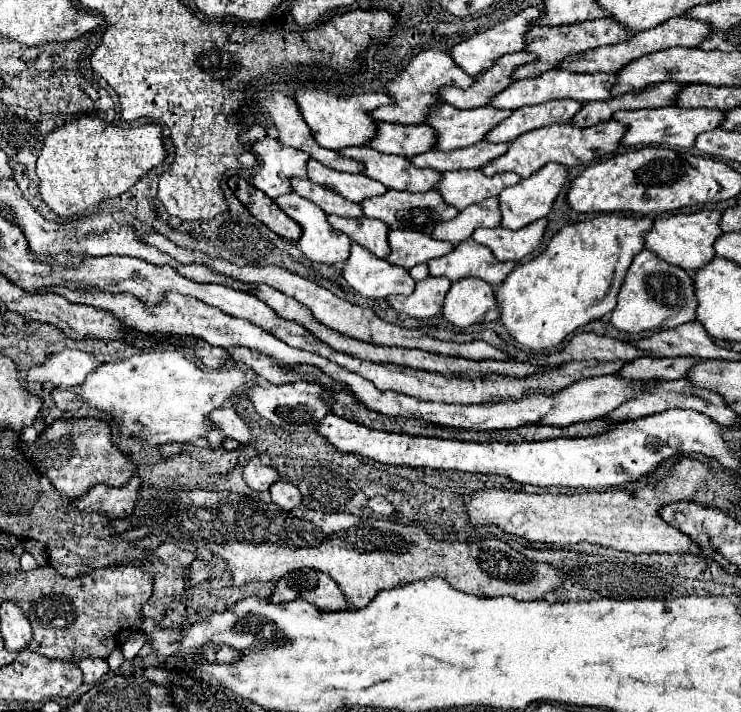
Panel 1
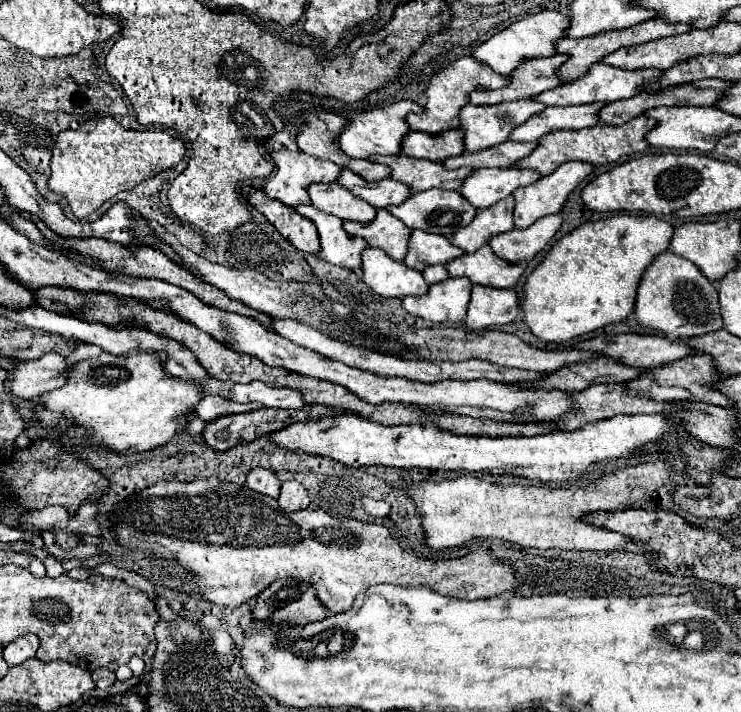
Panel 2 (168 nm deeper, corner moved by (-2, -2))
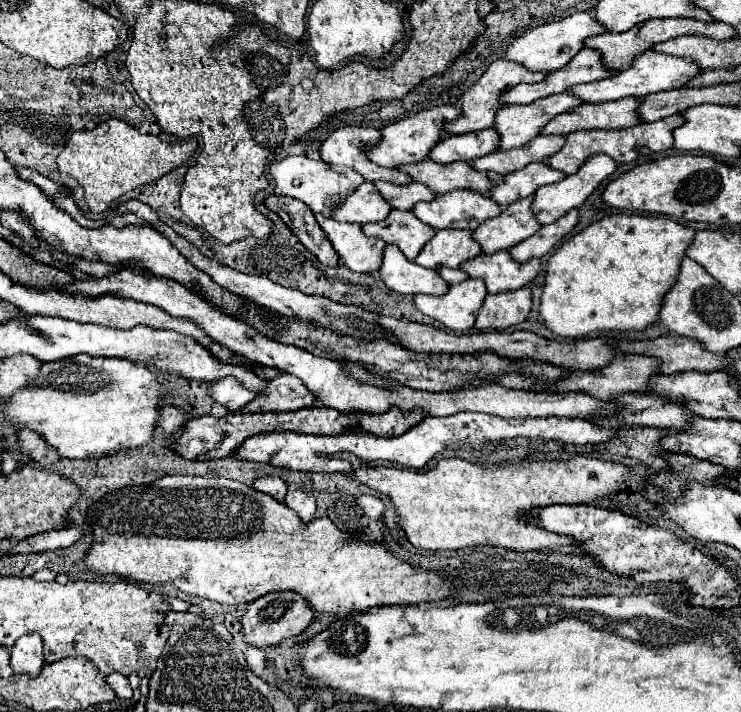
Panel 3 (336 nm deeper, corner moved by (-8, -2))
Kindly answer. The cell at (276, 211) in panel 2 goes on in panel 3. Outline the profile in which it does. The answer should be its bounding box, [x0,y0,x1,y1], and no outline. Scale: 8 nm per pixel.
[266,194,338,266]

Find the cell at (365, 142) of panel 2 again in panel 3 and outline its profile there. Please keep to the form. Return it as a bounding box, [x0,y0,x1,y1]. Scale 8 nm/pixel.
[366,106,460,168]

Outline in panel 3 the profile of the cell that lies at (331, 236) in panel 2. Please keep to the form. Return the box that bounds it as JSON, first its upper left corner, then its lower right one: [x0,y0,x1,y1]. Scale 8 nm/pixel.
[316,214,386,272]

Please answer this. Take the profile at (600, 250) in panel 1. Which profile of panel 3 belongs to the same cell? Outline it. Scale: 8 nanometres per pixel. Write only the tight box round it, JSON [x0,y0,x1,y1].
[540,214,694,338]

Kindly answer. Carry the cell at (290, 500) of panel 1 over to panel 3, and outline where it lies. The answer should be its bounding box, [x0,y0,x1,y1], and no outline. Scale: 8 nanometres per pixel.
[284,490,316,524]

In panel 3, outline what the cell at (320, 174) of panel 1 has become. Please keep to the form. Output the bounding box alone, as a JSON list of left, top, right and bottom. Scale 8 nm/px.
[376,182,436,210]

